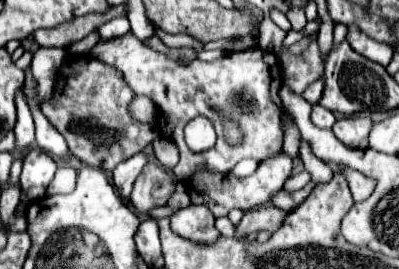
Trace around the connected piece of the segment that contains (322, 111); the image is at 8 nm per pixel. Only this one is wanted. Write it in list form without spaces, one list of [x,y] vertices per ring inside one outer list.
[[[316,104],[312,110],[312,122],[320,128],[332,128],[332,124],[336,122],[336,116],[328,108],[322,108]]]

